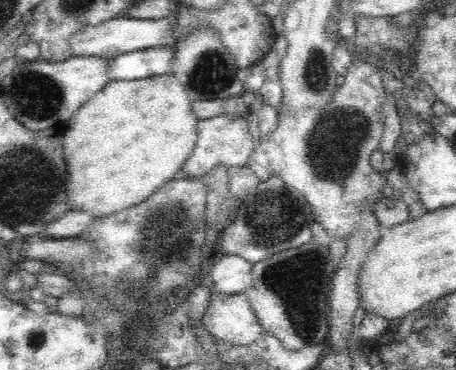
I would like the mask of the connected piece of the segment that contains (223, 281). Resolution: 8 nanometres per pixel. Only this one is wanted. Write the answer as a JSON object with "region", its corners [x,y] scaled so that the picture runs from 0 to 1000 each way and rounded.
{"region":[[[518,686],[509,692],[476,689],[458,746],[476,781],[487,795],[531,795],[553,776],[555,714],[544,700]]]}

